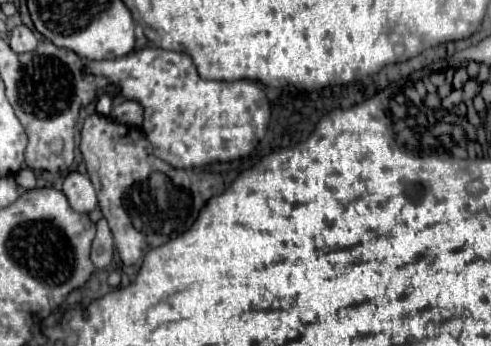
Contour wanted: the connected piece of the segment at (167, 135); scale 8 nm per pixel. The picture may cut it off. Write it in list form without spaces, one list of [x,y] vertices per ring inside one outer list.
[[[145,47],[111,61],[87,61],[83,73],[105,75],[127,99],[143,105],[143,131],[155,155],[177,169],[203,167],[249,155],[265,135],[271,117],[269,101],[259,83],[249,79],[203,79],[191,57],[177,51]]]

